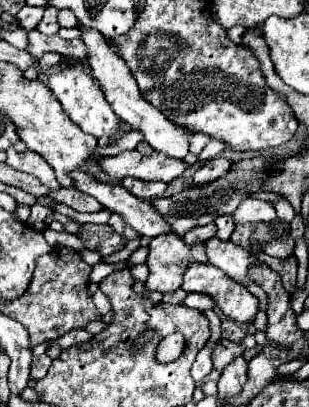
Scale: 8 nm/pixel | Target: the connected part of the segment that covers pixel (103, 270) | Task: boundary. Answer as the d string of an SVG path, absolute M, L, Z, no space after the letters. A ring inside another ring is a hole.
M122 261L118 263L98 263L92 267L92 272L90 274L91 283L99 283L104 277L108 277L110 273L114 271L120 271L122 269L128 269L128 261Z

